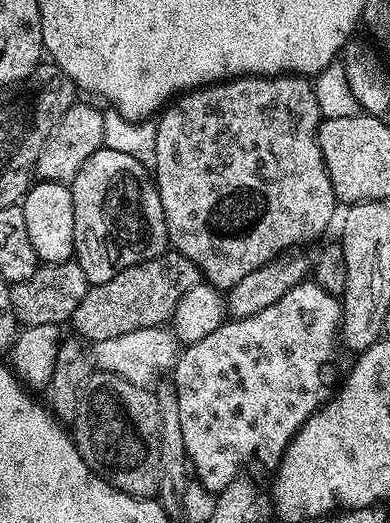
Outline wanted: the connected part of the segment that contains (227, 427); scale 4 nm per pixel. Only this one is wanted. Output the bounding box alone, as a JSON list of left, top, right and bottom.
[170,279,342,495]

